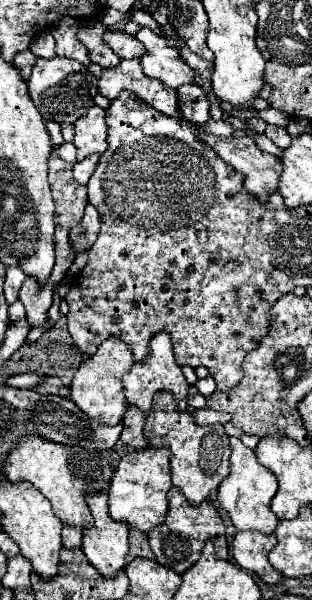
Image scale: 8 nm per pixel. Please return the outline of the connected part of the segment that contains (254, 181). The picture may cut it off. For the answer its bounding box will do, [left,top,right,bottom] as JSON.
[200,131,282,205]

